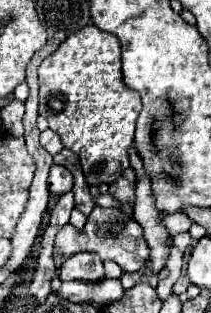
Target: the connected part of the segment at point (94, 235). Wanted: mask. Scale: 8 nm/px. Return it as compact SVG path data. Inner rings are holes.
M95 206L93 212L87 216L87 224L83 230L77 230L71 224L67 224L57 232L55 248L63 256L77 254L77 252L93 252L101 260L117 262L123 268L123 272L137 272L149 260L149 244L145 242L143 236L145 234L141 230L141 224L137 224L131 216L125 216L121 210Z

